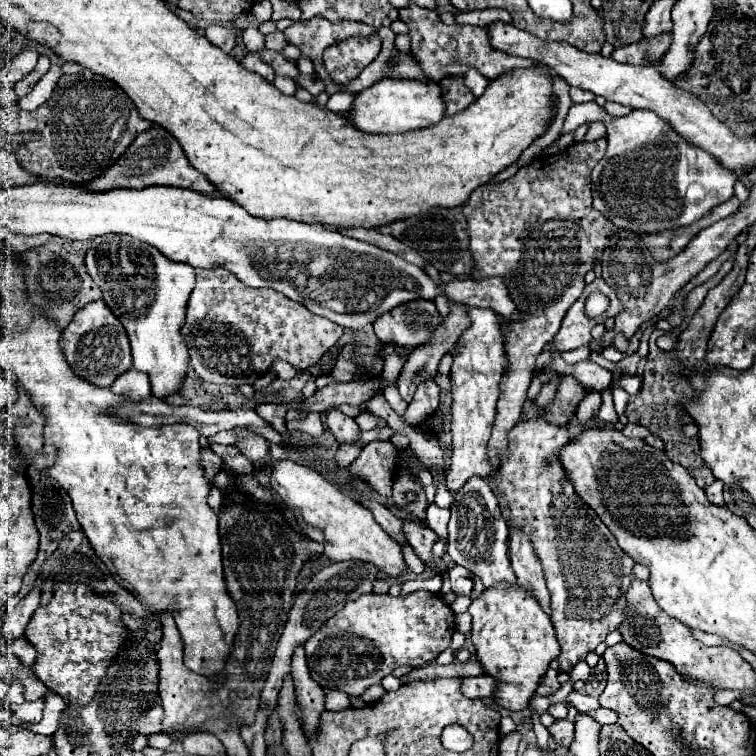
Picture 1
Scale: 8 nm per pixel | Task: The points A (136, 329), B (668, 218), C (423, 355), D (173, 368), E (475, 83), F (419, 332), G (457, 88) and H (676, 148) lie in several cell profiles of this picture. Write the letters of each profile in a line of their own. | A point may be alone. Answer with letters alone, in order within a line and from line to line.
A D
B H
C
E
F
G

